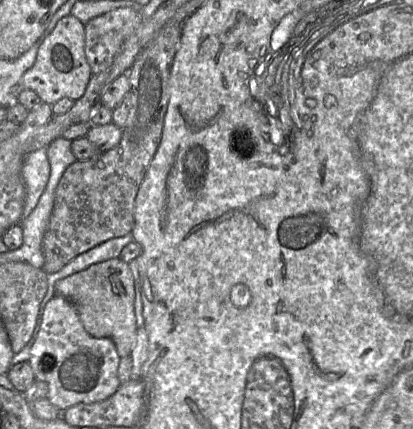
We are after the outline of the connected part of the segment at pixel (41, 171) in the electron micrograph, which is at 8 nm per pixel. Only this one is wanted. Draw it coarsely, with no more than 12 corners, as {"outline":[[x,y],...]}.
{"outline":[[47,147],[27,155],[22,219],[36,207],[50,176]]}

